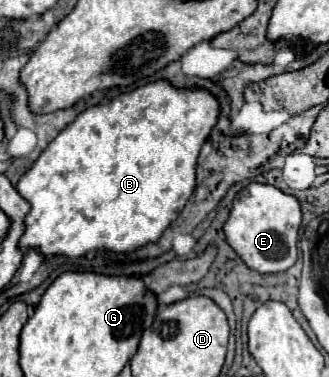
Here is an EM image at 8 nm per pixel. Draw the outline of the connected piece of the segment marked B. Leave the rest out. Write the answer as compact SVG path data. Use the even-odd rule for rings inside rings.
M156 80L152 84L144 84L132 92L124 92L118 94L116 98L112 98L106 104L96 104L86 108L82 114L76 116L76 120L72 124L68 124L50 144L48 148L38 156L38 160L32 164L32 168L20 178L16 190L20 192L22 198L26 198L30 202L30 212L24 220L26 230L20 238L20 248L28 250L28 248L36 248L40 250L44 256L54 256L54 254L64 254L64 256L84 256L92 250L112 250L112 252L132 252L148 242L156 242L160 238L160 234L178 218L178 214L182 212L182 208L186 206L190 194L196 188L196 160L198 154L202 150L202 144L206 142L206 138L210 136L212 128L218 122L218 114L220 114L220 102L218 98L206 90L206 88L178 88L168 80Z

